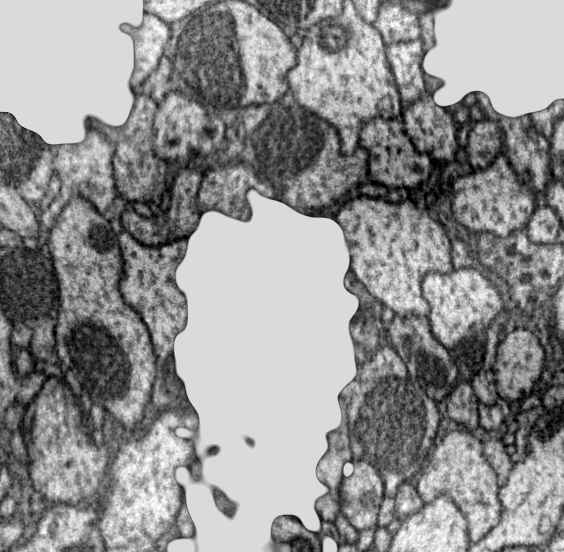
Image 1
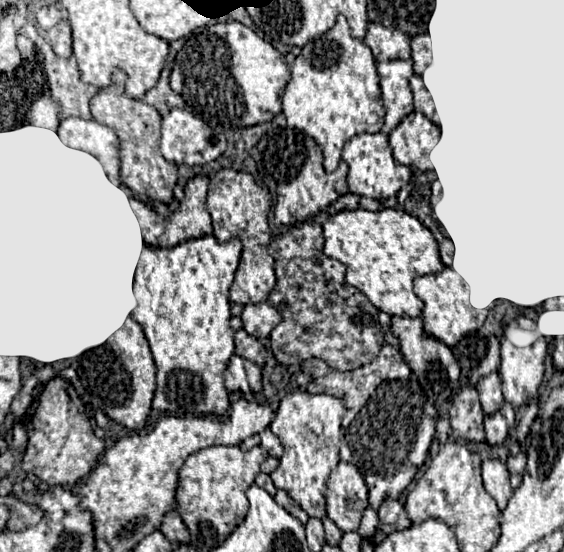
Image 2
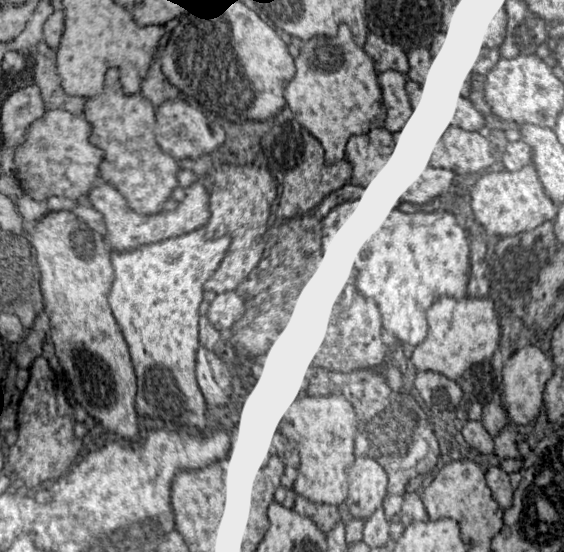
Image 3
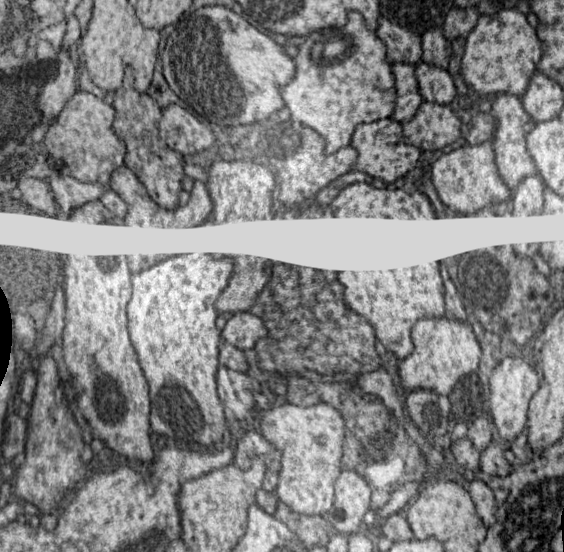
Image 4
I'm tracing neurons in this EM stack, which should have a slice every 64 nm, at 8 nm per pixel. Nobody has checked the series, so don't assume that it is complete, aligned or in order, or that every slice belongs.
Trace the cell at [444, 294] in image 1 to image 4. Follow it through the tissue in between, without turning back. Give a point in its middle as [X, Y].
[441, 351]

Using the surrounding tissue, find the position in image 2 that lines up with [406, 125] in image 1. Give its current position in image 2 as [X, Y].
[389, 138]

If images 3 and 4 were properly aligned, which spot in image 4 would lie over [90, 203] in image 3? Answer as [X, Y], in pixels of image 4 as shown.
[120, 190]

